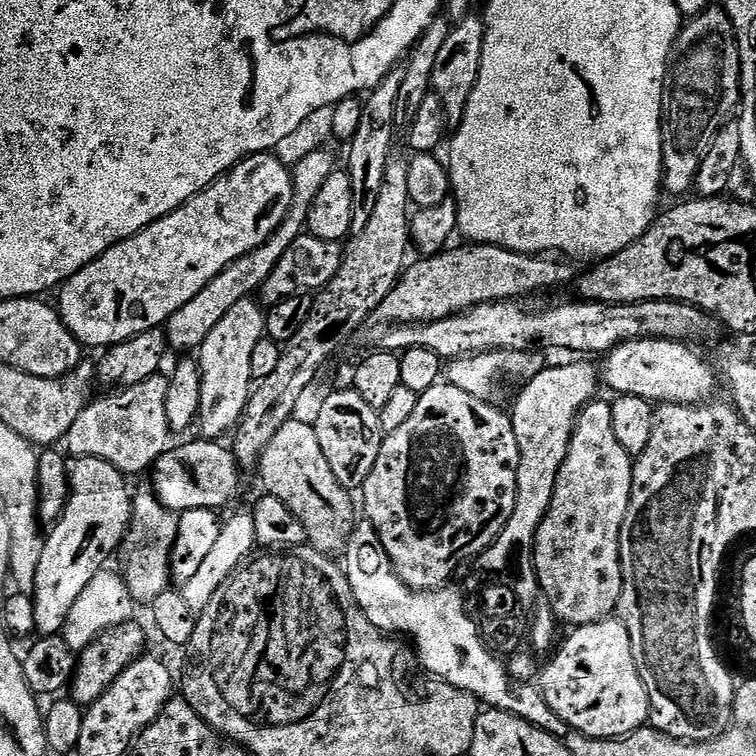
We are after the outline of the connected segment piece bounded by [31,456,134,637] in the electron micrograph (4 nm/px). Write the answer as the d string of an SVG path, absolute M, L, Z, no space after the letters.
M82 456L67 461L68 465L68 501L64 513L51 527L52 533L47 533L44 549L38 562L38 570L34 578L34 592L31 593L34 602L34 622L36 632L41 637L59 636L64 631L66 618L70 618L70 610L74 610L74 602L82 598L82 590L90 586L97 574L105 571L108 559L121 551L124 535L132 522L133 493L128 493L125 473L117 471L105 460Z

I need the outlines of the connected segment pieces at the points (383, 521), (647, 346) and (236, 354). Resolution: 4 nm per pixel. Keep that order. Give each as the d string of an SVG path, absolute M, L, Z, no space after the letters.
M441 382L430 386L430 390L420 393L418 406L414 406L414 414L410 419L398 426L398 430L387 433L382 442L382 450L378 450L378 462L374 462L374 470L366 478L362 485L364 492L364 508L366 519L374 526L386 554L390 558L392 567L402 578L404 584L409 584L411 588L421 590L431 590L449 583L448 580L456 572L459 564L464 564L468 559L479 557L498 538L502 526L510 522L510 514L514 514L514 502L516 501L516 491L518 490L518 438L514 438L514 426L512 417L507 411L499 412L492 404L487 404L487 399L470 394L458 386Z
M641 338L617 345L603 357L602 380L622 396L637 396L662 404L702 404L713 399L718 376L712 368L682 340Z
M255 299L239 300L210 330L206 342L198 349L198 363L202 378L202 404L198 428L208 438L220 438L223 432L231 433L240 423L254 387L251 372L254 346L266 336L264 312L255 304Z

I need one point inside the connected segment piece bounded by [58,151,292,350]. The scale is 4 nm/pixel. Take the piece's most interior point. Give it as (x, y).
(137, 285)

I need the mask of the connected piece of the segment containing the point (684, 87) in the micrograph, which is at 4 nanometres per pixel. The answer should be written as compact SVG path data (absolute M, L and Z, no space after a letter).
M709 6L705 12L691 17L681 27L676 36L676 44L672 48L672 58L668 69L668 78L664 81L664 105L660 129L662 130L662 162L664 163L663 191L672 198L680 198L693 191L698 174L698 166L702 166L702 158L710 150L714 138L725 124L728 116L737 111L742 103L740 94L740 47L736 41L736 31L732 20L719 6Z

